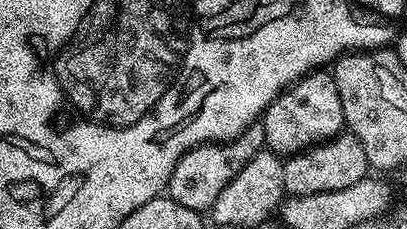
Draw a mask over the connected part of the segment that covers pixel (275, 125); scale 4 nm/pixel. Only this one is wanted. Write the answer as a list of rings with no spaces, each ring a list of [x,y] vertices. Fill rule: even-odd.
[[[327,71],[306,73],[272,99],[263,112],[261,124],[267,140],[266,148],[280,155],[300,153],[302,149],[308,149],[313,144],[344,132],[341,95],[337,95],[334,76]]]

